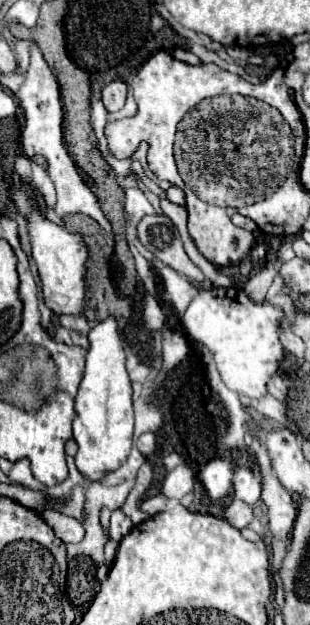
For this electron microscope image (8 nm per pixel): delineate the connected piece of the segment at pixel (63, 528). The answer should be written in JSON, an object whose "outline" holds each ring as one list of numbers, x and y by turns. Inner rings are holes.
{"outline":[[35,508,35,512,53,528,55,536,61,538,63,542,77,542,77,540,83,540,85,536,85,528,81,528,81,522,71,518,71,516,65,516,57,510,51,510,51,508]]}

